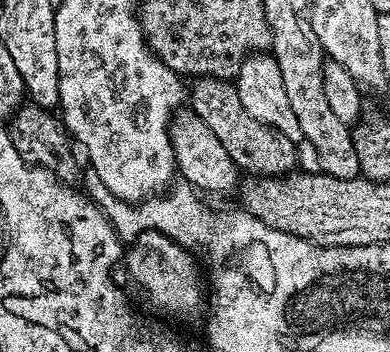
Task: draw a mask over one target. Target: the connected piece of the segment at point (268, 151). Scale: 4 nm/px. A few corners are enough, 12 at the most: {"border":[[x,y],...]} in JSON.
{"border":[[196,78],[195,118],[240,171],[260,179],[296,169],[297,144],[253,120],[238,89]]}

